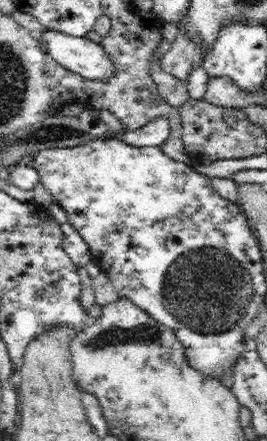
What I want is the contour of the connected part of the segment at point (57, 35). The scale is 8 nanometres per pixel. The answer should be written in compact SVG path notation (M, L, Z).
M45 27L44 32L39 32L36 36L41 42L46 43L47 51L54 57L57 63L65 66L68 70L90 80L108 80L114 76L114 63L110 55L106 53L101 43L93 42L87 37L72 36Z

